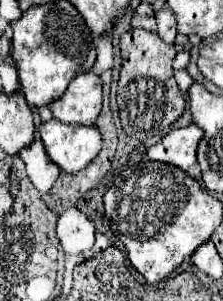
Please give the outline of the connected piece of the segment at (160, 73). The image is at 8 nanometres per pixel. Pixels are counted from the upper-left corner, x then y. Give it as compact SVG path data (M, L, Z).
M128 30L120 38L122 70L118 78L118 110L124 132L140 142L148 140L162 128L174 124L184 112L184 98L172 74L176 50L160 40L158 34L146 30Z

